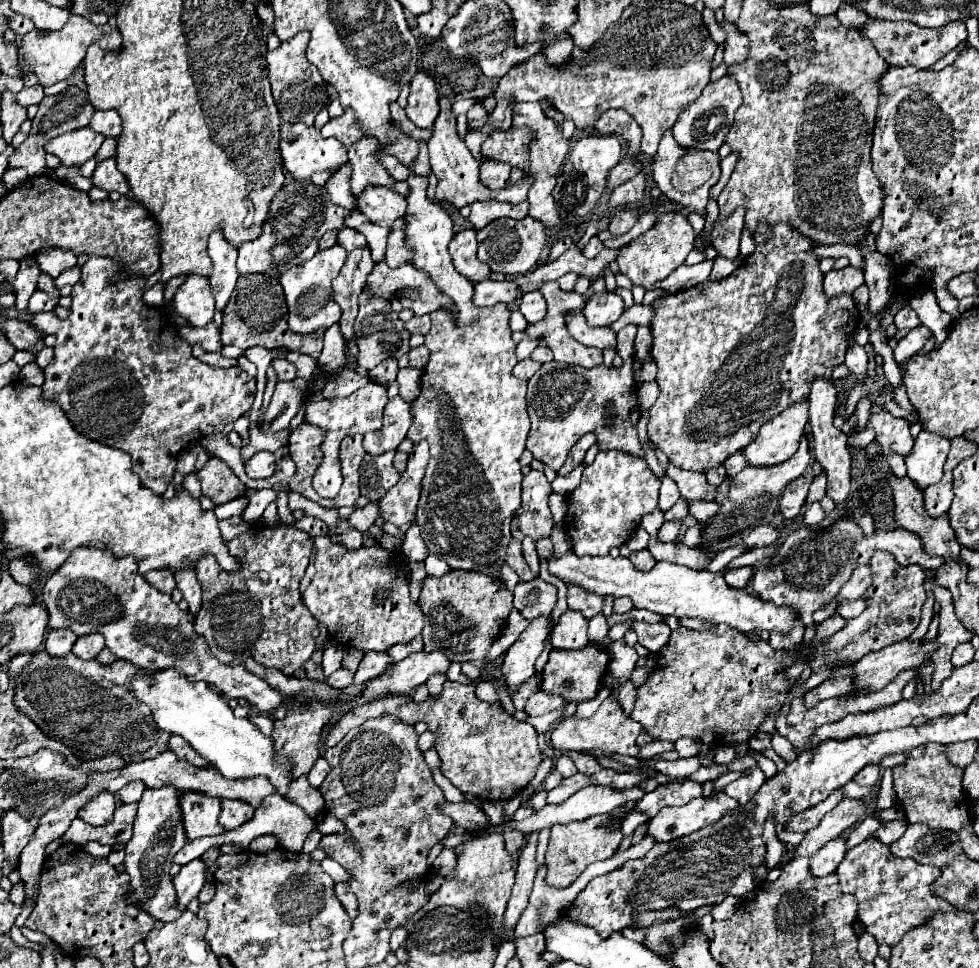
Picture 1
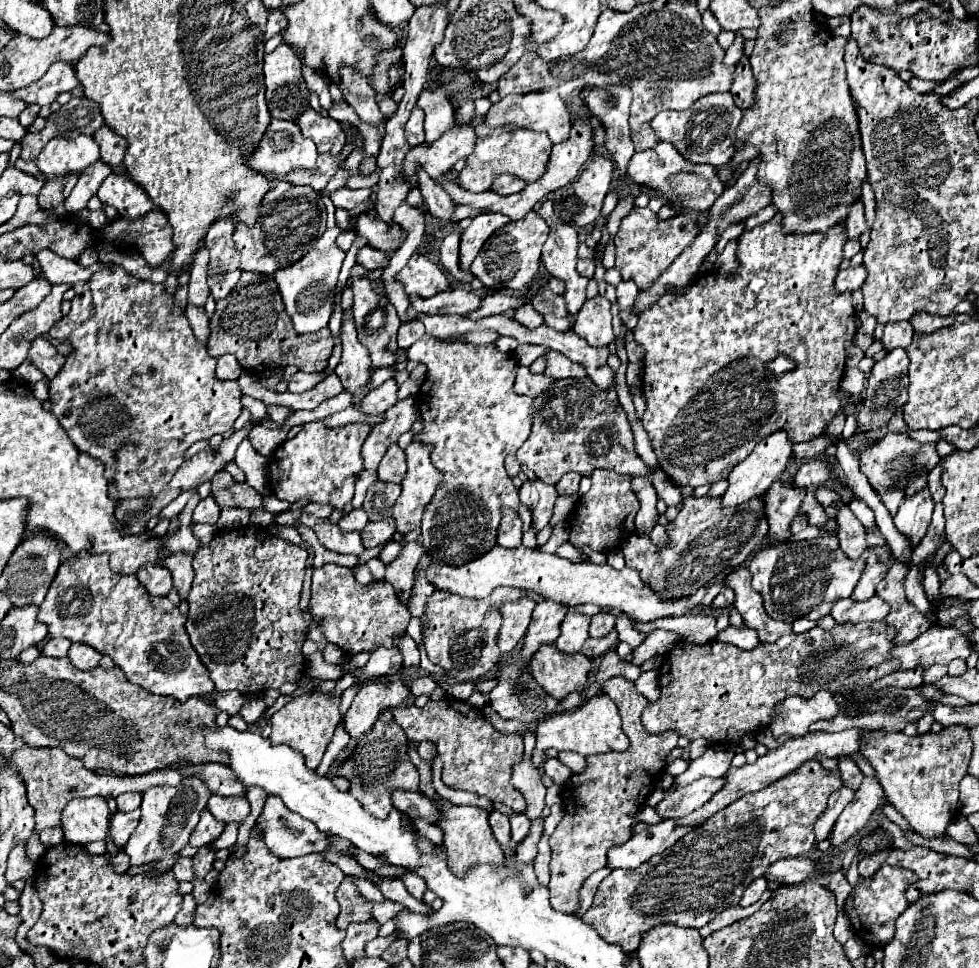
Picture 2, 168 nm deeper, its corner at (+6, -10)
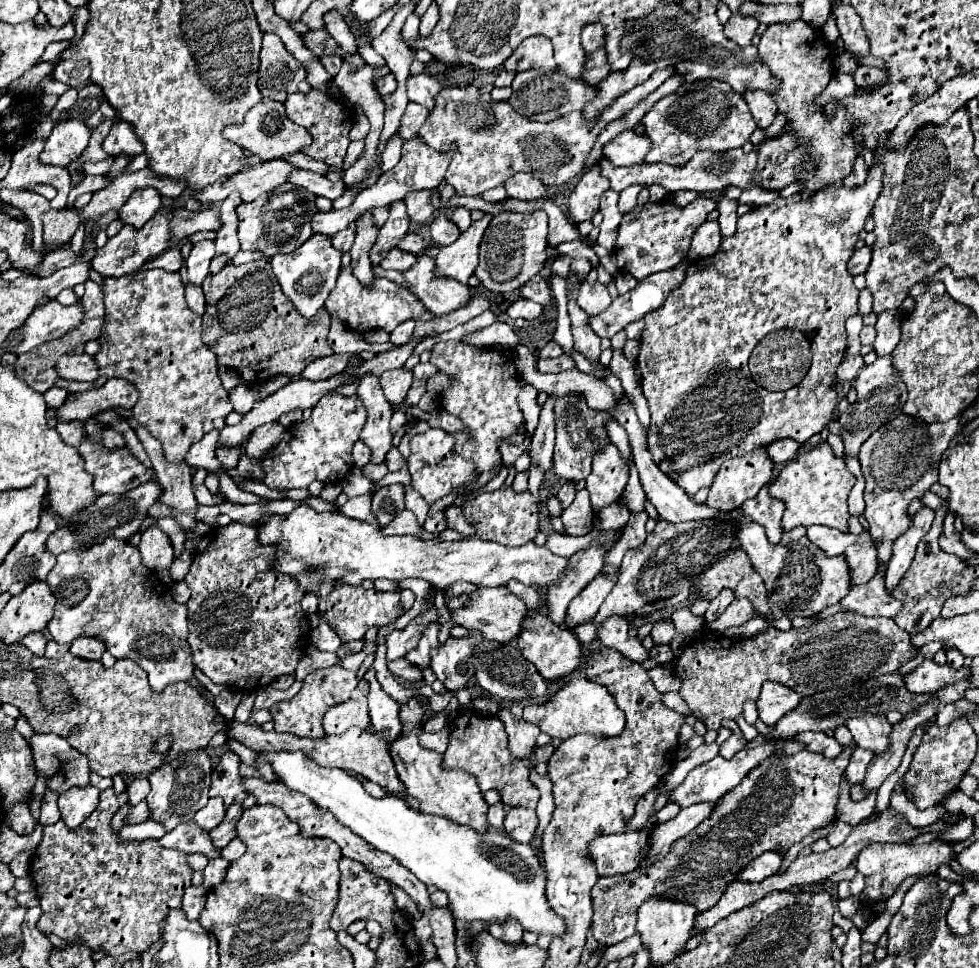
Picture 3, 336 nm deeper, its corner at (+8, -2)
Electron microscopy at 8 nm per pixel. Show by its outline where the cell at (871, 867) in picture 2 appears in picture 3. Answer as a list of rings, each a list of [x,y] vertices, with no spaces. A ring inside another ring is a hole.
[[[929,842],[919,846],[903,846],[903,844],[871,844],[857,856],[857,870],[865,876],[865,890],[861,900],[887,900],[895,894],[901,882],[909,876],[929,876],[935,874],[943,864],[951,864],[955,860],[955,852],[951,844],[945,842]]]

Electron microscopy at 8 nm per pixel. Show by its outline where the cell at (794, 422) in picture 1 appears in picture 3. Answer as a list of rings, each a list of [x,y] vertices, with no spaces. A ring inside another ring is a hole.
[[[763,446],[753,450],[751,454],[745,454],[745,456],[739,456],[739,458],[731,458],[729,462],[723,464],[723,470],[719,470],[719,474],[715,476],[715,480],[711,484],[711,492],[709,492],[705,504],[715,508],[715,510],[721,510],[721,512],[731,512],[731,510],[739,508],[747,498],[757,496],[757,492],[767,482],[771,482],[773,468],[775,468],[775,464],[771,462],[771,458],[767,454],[767,448],[763,448]]]

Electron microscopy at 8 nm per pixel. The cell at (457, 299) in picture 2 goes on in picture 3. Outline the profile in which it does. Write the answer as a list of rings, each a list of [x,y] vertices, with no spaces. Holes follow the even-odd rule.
[[[351,268],[341,270],[339,278],[337,278],[337,286],[331,290],[329,298],[327,298],[327,312],[335,314],[353,330],[357,332],[365,332],[365,330],[373,330],[373,328],[383,328],[387,332],[391,332],[399,322],[407,320],[407,318],[415,318],[415,320],[431,320],[433,312],[427,310],[427,306],[423,306],[423,302],[419,302],[419,298],[415,298],[415,294],[411,294],[411,290],[407,290],[405,286],[391,282],[387,278],[375,278],[375,282],[367,288],[361,286],[361,282],[351,274]]]

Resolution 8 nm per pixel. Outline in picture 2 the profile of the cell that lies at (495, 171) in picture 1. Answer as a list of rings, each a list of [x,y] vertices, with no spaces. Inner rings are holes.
[[[501,174],[501,176],[495,178],[495,182],[493,182],[493,190],[495,190],[497,194],[501,194],[501,196],[517,194],[517,192],[521,192],[525,186],[527,186],[525,180],[515,178],[515,176],[511,176],[511,174]]]

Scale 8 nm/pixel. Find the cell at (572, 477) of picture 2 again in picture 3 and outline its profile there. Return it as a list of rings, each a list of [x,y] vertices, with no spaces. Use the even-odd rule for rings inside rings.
[[[567,480],[567,482],[559,488],[557,498],[561,500],[563,508],[565,508],[565,506],[569,506],[569,504],[573,502],[573,498],[575,498],[575,482],[573,482],[573,480]]]

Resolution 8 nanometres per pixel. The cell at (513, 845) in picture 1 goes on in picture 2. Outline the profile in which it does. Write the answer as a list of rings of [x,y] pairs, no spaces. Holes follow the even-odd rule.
[[[497,810],[491,812],[491,828],[493,828],[493,834],[497,838],[497,842],[501,846],[507,846],[509,840],[511,840],[511,830],[509,830],[509,816],[507,814],[501,814]]]

